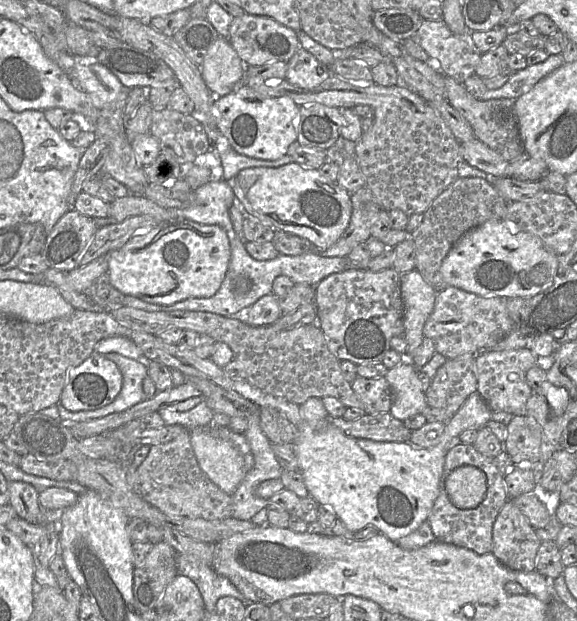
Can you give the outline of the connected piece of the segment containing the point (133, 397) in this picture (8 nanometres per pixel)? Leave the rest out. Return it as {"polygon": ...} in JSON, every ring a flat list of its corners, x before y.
{"polygon":[[118,353,103,355,119,367,123,377,121,391,108,405,95,410,77,411,77,413,95,412,95,417,101,418,112,413,124,411,145,400,143,380,148,375,146,362,140,362]]}

